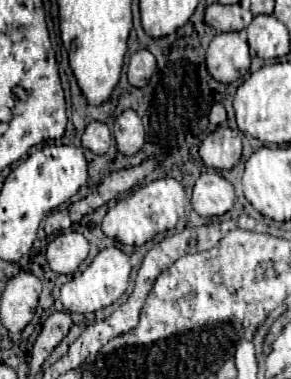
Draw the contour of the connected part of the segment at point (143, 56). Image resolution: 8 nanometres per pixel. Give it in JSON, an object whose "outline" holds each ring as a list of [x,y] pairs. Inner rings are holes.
{"outline":[[[147,49],[133,53],[131,59],[129,59],[129,67],[127,67],[129,83],[133,87],[145,87],[147,81],[151,79],[151,75],[155,73],[155,69],[157,69],[155,57]]]}

